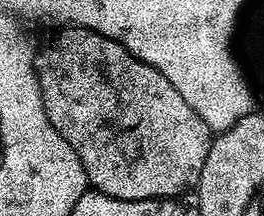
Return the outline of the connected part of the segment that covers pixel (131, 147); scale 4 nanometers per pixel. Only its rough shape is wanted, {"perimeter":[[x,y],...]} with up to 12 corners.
{"perimeter":[[65,26],[35,71],[90,185],[196,189],[214,133],[119,42]]}

